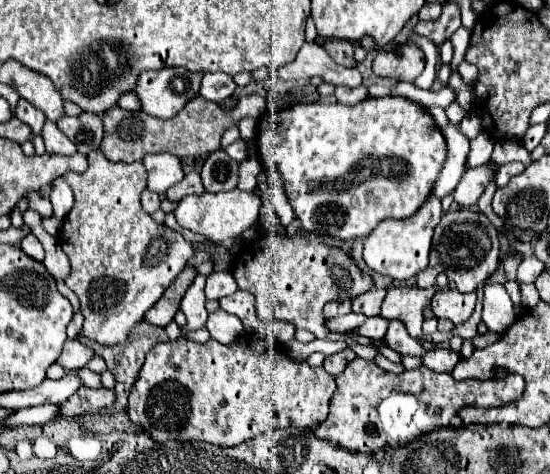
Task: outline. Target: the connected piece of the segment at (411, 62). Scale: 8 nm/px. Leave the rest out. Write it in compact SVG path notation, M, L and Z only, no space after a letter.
M363 38L361 46L367 52L373 52L373 72L377 76L389 76L405 82L413 82L425 68L425 54L415 44L405 44L389 52L377 52L371 38Z

